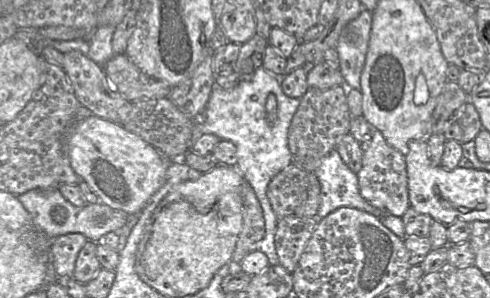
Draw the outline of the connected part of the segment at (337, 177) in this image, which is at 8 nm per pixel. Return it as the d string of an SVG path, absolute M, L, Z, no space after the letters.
M335 149L322 159L314 174L318 178L321 187L321 202L316 216L317 221L340 207L356 208L377 217L385 227L399 238L404 240L407 237L404 231L402 216L395 216L385 210L381 210L371 205L362 197L359 191L357 174L343 162L340 154Z

